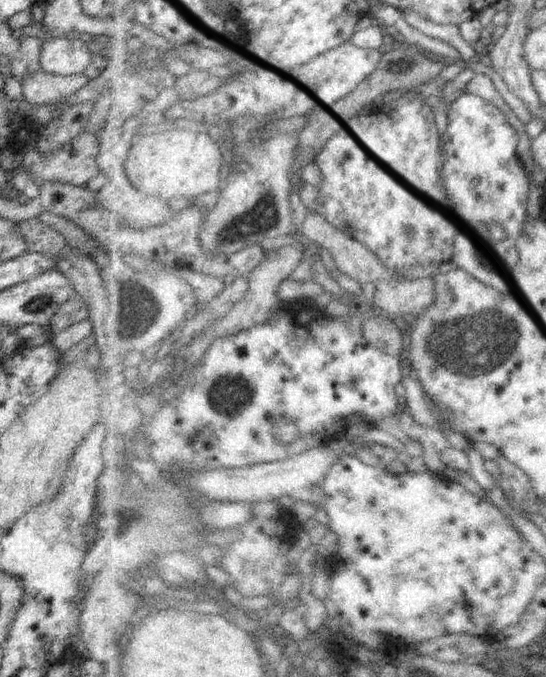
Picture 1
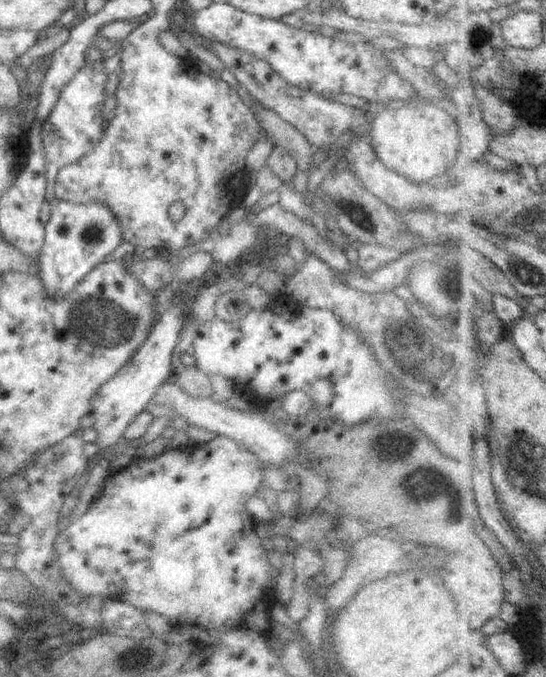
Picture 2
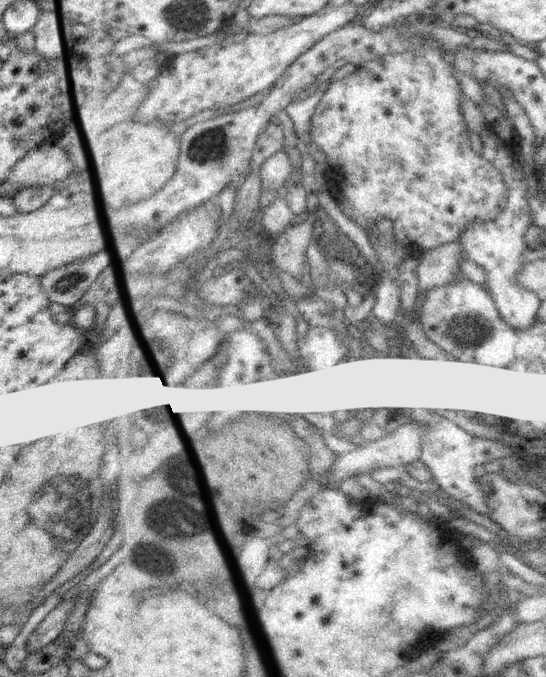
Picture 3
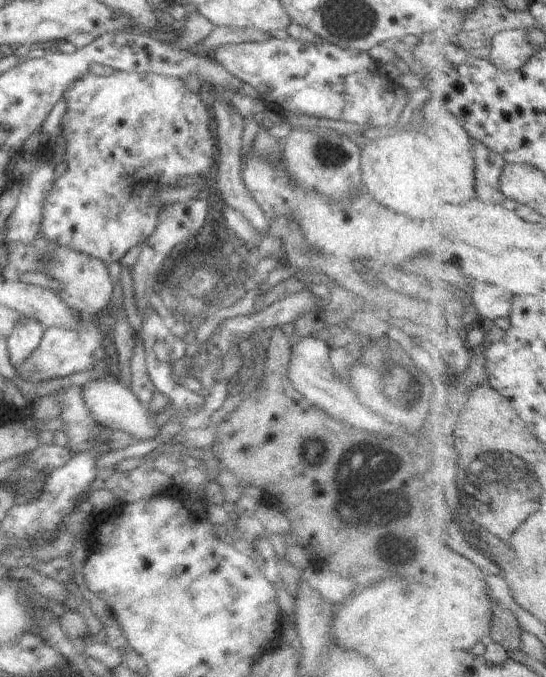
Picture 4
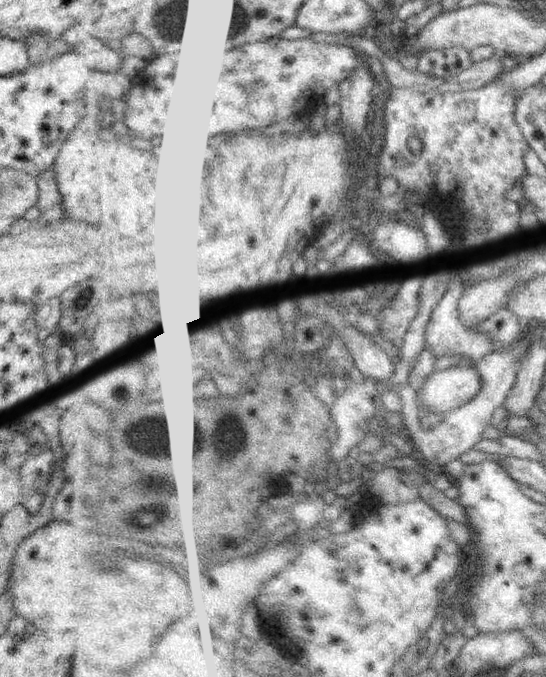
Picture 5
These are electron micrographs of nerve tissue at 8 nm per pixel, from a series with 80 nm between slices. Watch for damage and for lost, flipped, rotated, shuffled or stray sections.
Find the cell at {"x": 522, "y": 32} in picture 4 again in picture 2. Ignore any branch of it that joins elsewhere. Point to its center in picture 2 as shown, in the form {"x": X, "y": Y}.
{"x": 525, "y": 29}

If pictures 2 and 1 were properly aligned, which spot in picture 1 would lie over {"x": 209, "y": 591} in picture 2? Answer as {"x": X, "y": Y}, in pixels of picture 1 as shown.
{"x": 369, "y": 615}

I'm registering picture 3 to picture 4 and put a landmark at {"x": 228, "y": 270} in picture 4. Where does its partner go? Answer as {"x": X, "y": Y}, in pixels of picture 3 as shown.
{"x": 306, "y": 249}

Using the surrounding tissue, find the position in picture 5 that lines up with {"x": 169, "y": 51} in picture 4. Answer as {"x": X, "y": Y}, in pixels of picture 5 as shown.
{"x": 407, "y": 68}

